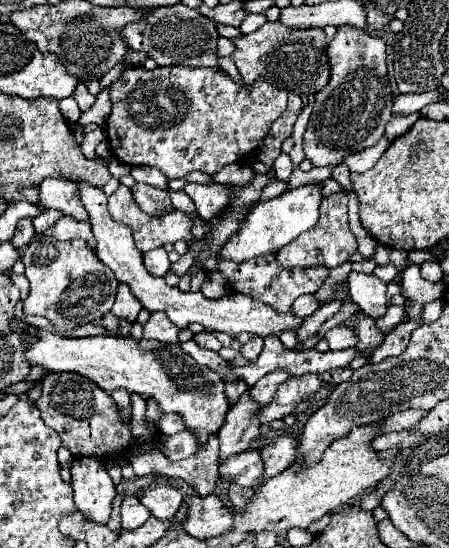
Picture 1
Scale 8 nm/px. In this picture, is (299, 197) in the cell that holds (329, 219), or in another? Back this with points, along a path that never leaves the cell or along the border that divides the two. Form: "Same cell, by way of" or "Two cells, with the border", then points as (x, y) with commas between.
Two cells, with the border (276, 253), (280, 248), (292, 242), (294, 238), (297, 238), (300, 234), (316, 225), (316, 222), (320, 219), (319, 209), (323, 197)

